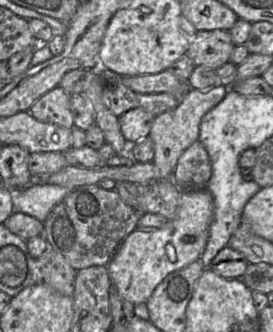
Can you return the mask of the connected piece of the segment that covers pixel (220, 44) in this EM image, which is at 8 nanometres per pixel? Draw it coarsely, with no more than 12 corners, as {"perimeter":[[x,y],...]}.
{"perimeter":[[227,30],[197,31],[186,55],[217,70],[235,46]]}

